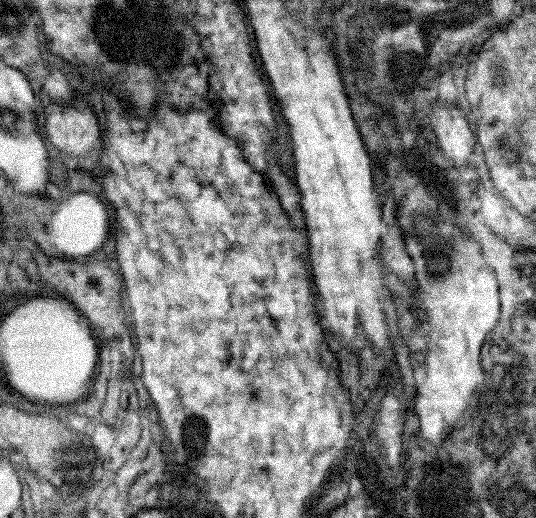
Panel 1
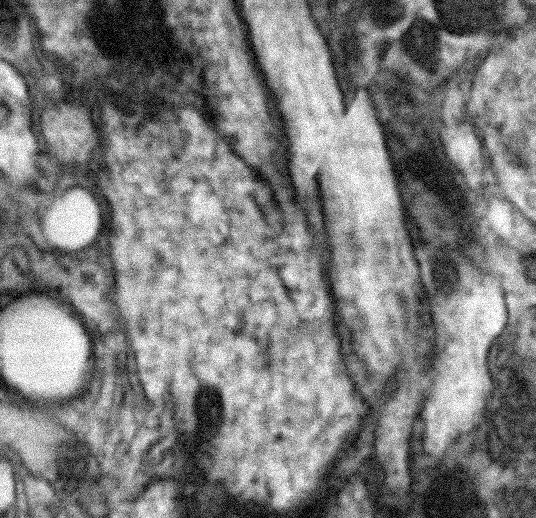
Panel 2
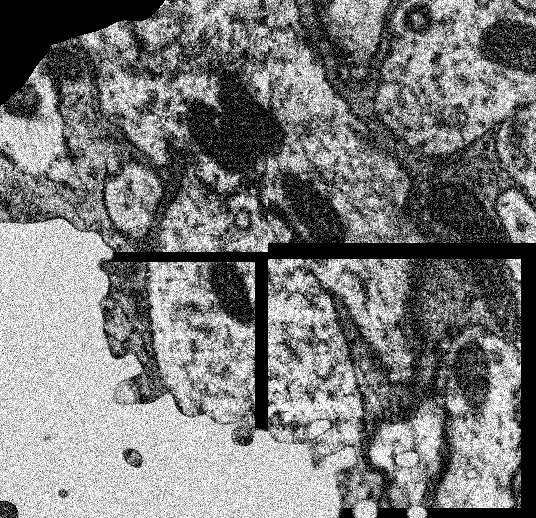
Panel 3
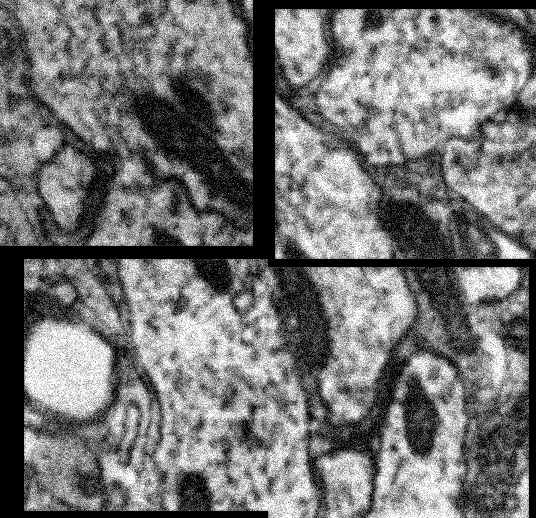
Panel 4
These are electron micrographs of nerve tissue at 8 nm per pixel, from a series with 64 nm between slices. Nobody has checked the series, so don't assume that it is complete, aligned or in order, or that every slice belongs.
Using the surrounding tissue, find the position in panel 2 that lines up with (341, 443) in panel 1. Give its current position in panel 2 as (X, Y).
(354, 412)

